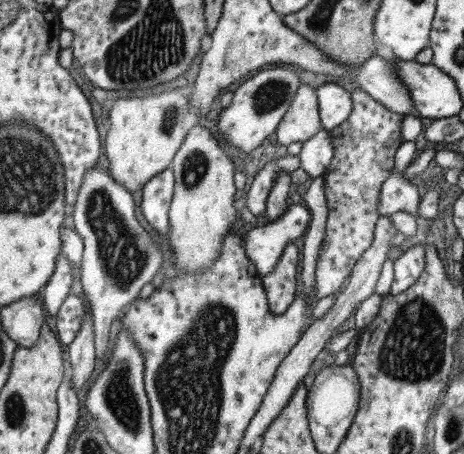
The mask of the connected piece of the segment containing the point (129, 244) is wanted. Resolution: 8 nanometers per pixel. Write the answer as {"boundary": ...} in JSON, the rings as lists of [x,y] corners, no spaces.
{"boundary":[[[96,164],[94,168],[90,168],[84,174],[84,178],[80,193],[78,193],[78,200],[73,206],[72,218],[73,226],[84,244],[80,280],[83,292],[86,292],[86,299],[90,302],[90,309],[92,310],[96,360],[104,361],[106,352],[108,352],[109,330],[112,328],[112,322],[125,312],[127,306],[133,300],[139,298],[144,285],[150,283],[152,278],[156,276],[156,272],[160,270],[160,266],[164,262],[166,248],[164,248],[162,242],[156,242],[154,236],[142,227],[142,224],[136,218],[136,208],[134,207],[136,202],[134,202],[132,193],[127,192],[113,180],[110,176],[110,170],[104,170]]]}

